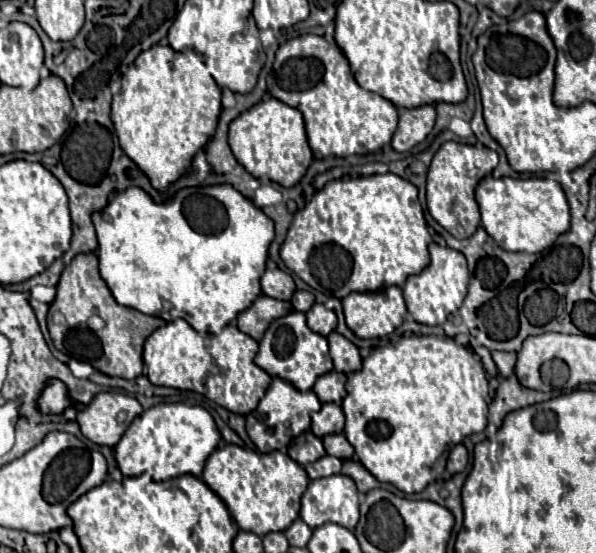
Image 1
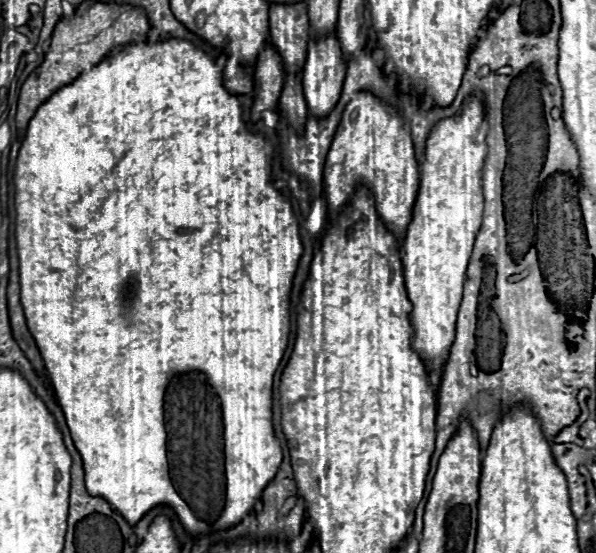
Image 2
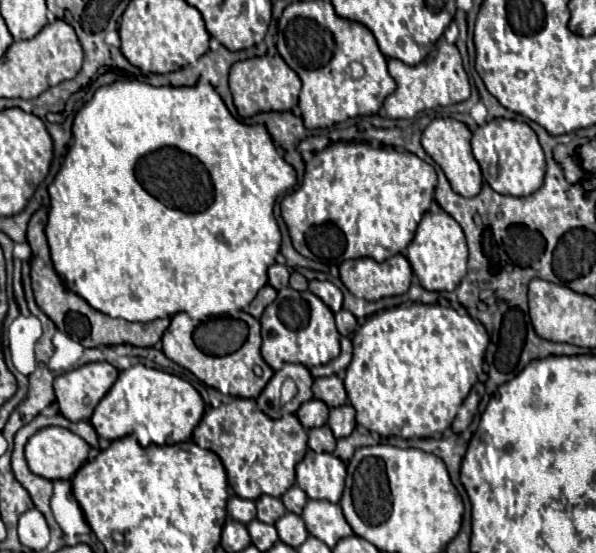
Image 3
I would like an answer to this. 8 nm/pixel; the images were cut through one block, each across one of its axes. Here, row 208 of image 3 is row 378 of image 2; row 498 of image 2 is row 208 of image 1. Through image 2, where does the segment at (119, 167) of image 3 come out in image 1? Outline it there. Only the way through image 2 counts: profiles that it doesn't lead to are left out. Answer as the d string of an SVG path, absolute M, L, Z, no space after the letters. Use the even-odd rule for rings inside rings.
M220 184L220 186L196 186L196 188L184 188L176 194L174 200L166 202L166 204L154 204L152 198L142 190L142 188L128 188L124 192L120 192L120 196L116 196L108 208L104 208L104 212L96 212L96 216L92 218L94 226L96 226L96 234L98 234L98 258L100 258L100 274L104 276L104 282L110 286L114 298L134 310L140 310L144 314L150 316L160 316L166 322L176 320L176 318L184 318L198 334L218 334L224 326L228 326L232 320L236 320L236 316L246 310L260 294L260 276L264 274L264 266L268 259L268 246L274 238L274 224L272 220L268 220L268 216L264 216L264 212L260 208L254 206L252 200L246 200L240 192L236 192L232 186L228 184Z

